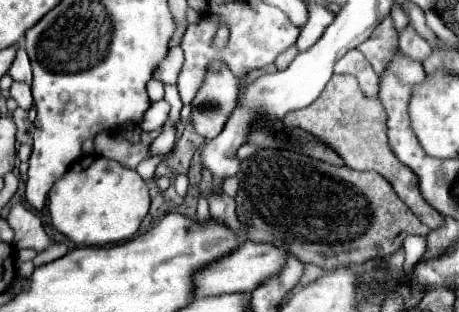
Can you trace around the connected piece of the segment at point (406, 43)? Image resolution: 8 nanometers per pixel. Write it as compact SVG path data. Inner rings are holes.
M410 24L398 32L398 46L406 56L412 56L414 60L420 62L428 56L428 52L432 52L430 44Z

